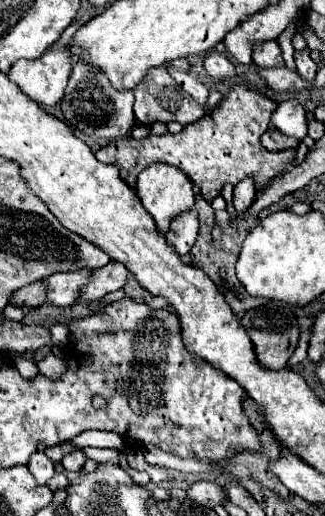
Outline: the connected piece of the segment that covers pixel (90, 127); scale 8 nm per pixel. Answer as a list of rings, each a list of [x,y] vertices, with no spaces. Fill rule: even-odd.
[[[75,61],[73,73],[69,77],[69,85],[65,89],[65,97],[61,99],[61,111],[63,117],[81,133],[93,137],[93,139],[119,139],[125,137],[131,127],[135,125],[133,115],[133,93],[131,91],[119,91],[99,73],[99,69],[91,69],[91,65],[83,65],[81,61]]]

